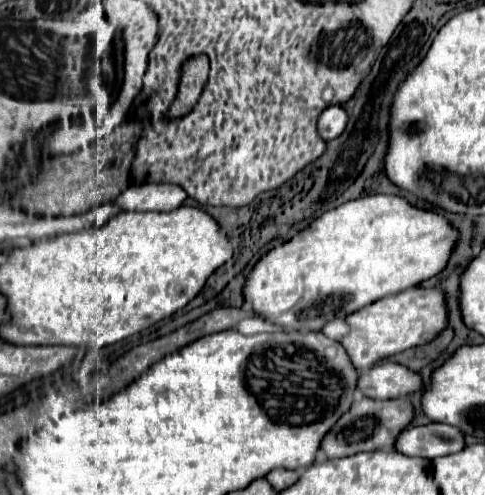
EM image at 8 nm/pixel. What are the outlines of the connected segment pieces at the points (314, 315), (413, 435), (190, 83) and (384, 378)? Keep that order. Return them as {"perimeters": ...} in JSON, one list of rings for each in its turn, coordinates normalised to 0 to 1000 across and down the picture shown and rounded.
{"perimeters":[[[[757,394],[674,426],[596,491],[559,503],[513,552],[501,596],[546,648],[608,669],[658,669],[674,648],[897,560],[922,539],[942,487],[946,467],[913,434],[864,422],[823,394]]],[[[918,855],[843,863],[823,879],[814,895],[814,911],[831,919],[880,923],[880,927],[946,915],[955,903],[959,903],[959,883],[951,867]]],[[[398,115],[377,131],[369,184],[344,224],[344,236],[357,236],[357,240],[377,236],[402,216],[423,168],[427,168],[427,147],[431,147],[431,119],[427,115]]],[[[794,729],[765,745],[765,754],[744,754],[740,790],[769,806],[814,806],[864,794],[876,786],[872,762],[823,733]]]]}

